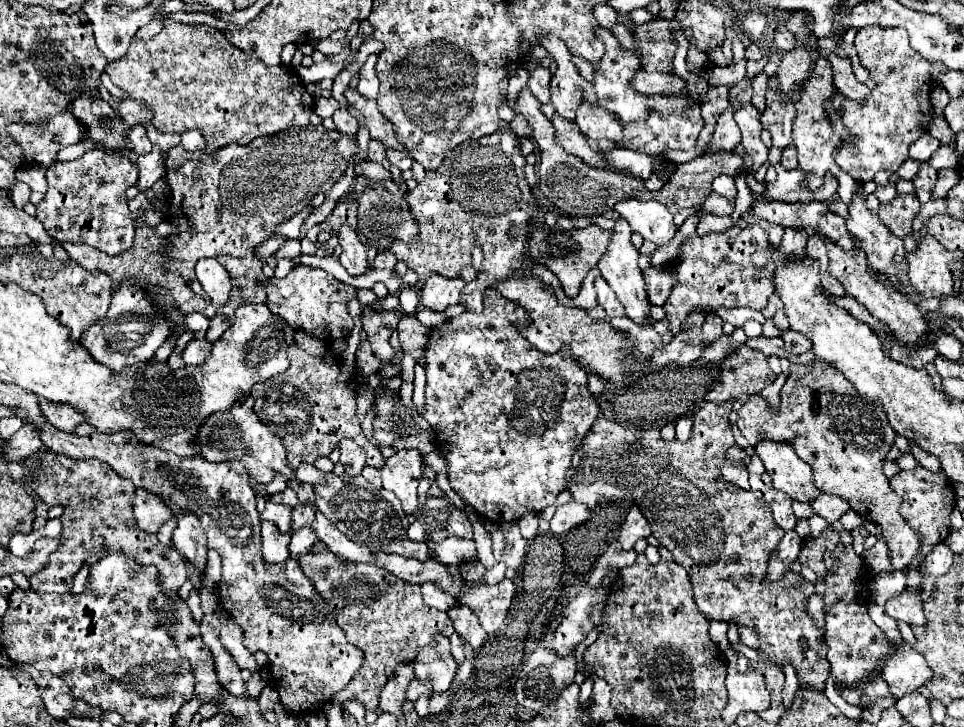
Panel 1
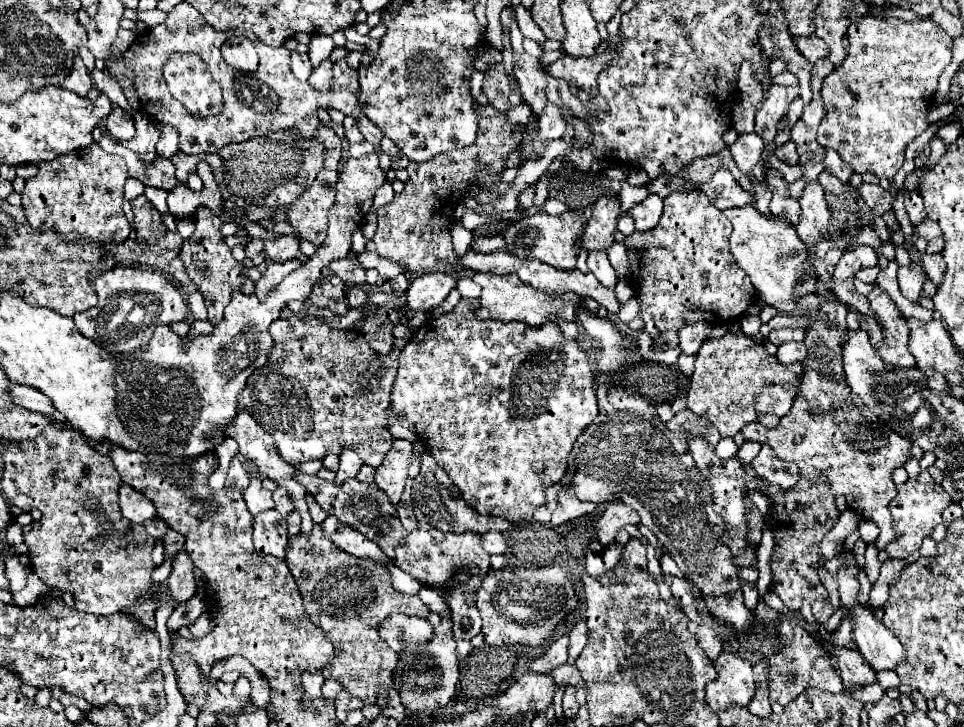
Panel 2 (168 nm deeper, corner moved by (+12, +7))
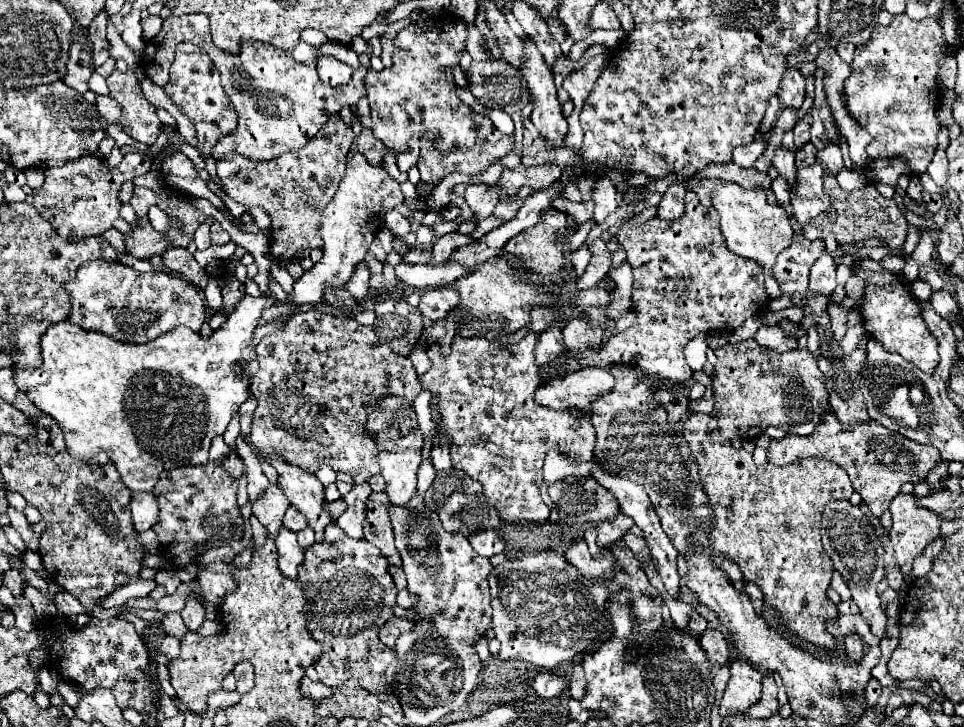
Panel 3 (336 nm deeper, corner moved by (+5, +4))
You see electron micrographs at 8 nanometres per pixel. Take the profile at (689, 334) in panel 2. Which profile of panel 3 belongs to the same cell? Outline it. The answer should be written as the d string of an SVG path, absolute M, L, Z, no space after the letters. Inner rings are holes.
M705 334L695 336L695 338L685 346L685 358L687 358L687 364L691 366L691 370L693 370L693 372L701 370L701 368L703 368L703 364L707 362L707 358L705 358L705 350L707 350Z

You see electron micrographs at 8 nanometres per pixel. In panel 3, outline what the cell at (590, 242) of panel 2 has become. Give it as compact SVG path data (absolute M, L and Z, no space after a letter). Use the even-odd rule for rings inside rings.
M597 178L593 184L593 204L595 204L595 220L601 222L607 218L607 214L617 210L615 202L615 186L607 178Z

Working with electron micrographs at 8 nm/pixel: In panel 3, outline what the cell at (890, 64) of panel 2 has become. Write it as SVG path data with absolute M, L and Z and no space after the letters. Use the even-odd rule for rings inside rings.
M899 14L893 18L889 26L877 26L871 34L871 40L863 46L857 46L855 58L849 64L851 76L845 82L845 100L847 108L853 112L857 122L873 136L873 142L867 146L867 152L871 158L893 158L903 156L913 174L921 176L935 150L937 150L937 132L939 122L935 118L937 108L937 62L943 56L943 28L937 18L927 16L923 20L911 20L907 14Z

